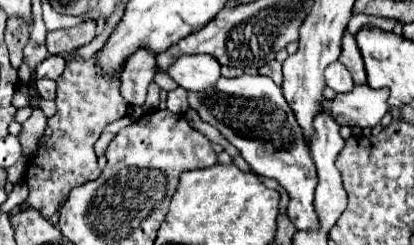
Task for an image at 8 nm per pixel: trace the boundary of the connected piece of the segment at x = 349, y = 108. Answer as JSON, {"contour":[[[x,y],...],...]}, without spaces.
{"contour":[[[354,85],[352,91],[324,99],[320,103],[324,113],[330,113],[338,125],[374,127],[386,115],[386,91],[368,85]]]}

